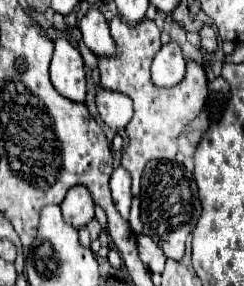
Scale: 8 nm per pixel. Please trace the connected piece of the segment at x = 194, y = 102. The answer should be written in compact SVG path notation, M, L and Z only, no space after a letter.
M115 16L109 26L117 50L113 56L98 57L101 86L113 92L127 94L135 104L135 116L125 128L129 144L123 148L121 164L133 176L133 194L138 197L141 194L141 178L146 164L155 158L167 158L177 154L177 136L201 112L205 104L207 78L205 70L199 64L187 62L187 74L183 82L171 88L155 88L151 82L150 69L155 54L162 46L161 32L155 22L143 20L139 26L129 26L127 22L123 22L123 18Z

